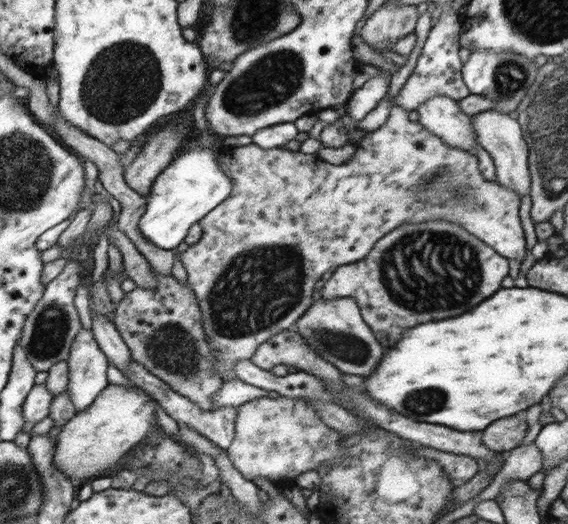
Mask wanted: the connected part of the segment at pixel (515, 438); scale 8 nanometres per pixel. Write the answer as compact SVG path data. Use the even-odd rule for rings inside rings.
M518 416L496 420L484 430L483 444L496 452L508 452L524 441L528 430L529 424Z

